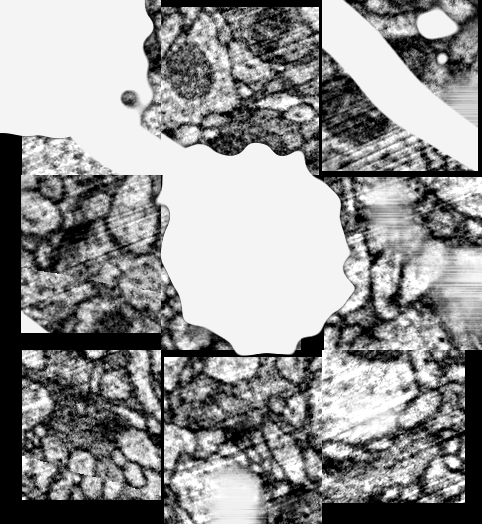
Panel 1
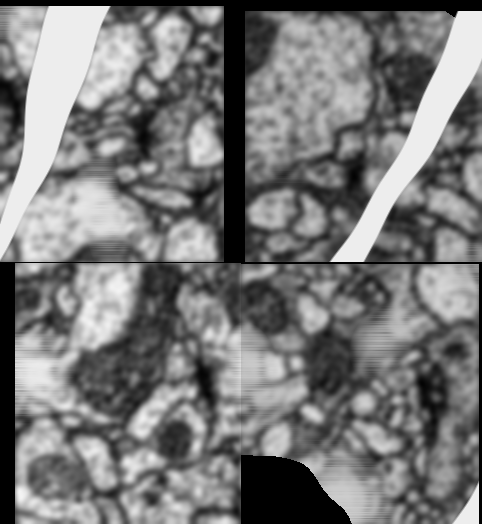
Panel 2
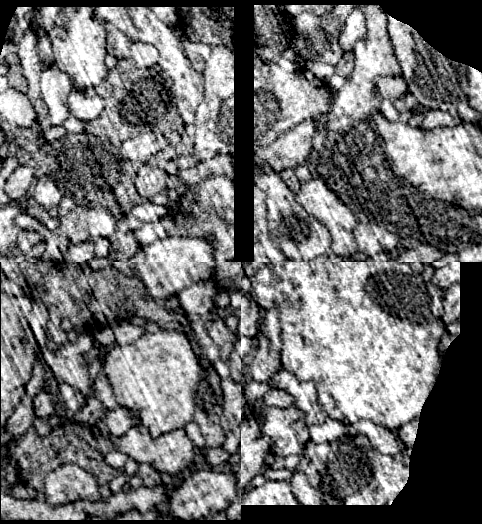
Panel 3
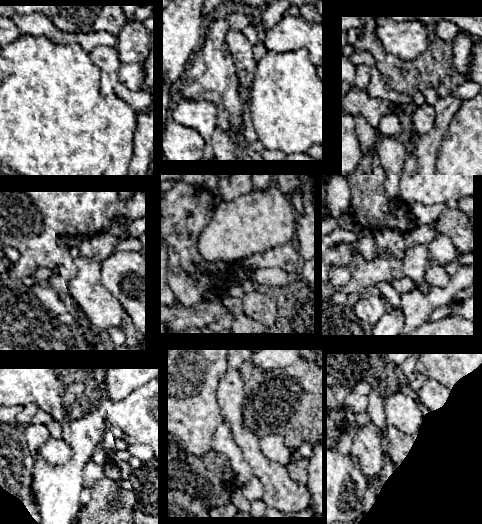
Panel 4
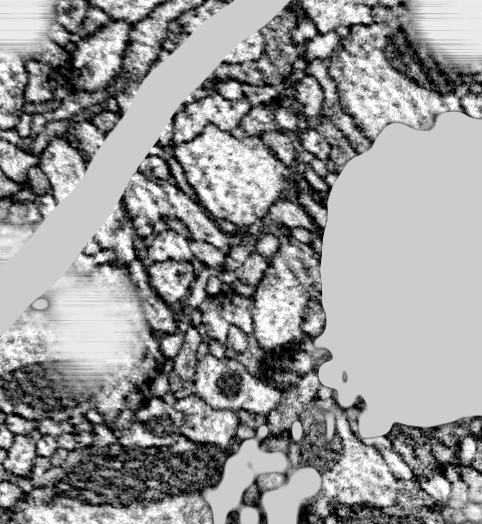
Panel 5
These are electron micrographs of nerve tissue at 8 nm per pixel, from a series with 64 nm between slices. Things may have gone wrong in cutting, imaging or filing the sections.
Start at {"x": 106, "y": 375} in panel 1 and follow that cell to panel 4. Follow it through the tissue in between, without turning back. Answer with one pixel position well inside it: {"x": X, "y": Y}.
{"x": 369, "y": 311}

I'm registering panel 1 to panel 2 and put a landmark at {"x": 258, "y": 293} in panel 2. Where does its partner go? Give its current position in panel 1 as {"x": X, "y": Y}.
{"x": 261, "y": 44}

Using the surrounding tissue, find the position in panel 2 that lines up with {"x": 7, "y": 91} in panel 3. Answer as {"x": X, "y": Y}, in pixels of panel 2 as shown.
{"x": 263, "y": 448}

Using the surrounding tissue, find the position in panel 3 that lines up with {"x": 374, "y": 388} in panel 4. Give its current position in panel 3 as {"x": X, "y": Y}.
{"x": 49, "y": 132}

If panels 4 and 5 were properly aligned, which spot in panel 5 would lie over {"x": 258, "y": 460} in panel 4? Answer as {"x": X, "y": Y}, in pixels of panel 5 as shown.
{"x": 440, "y": 467}

